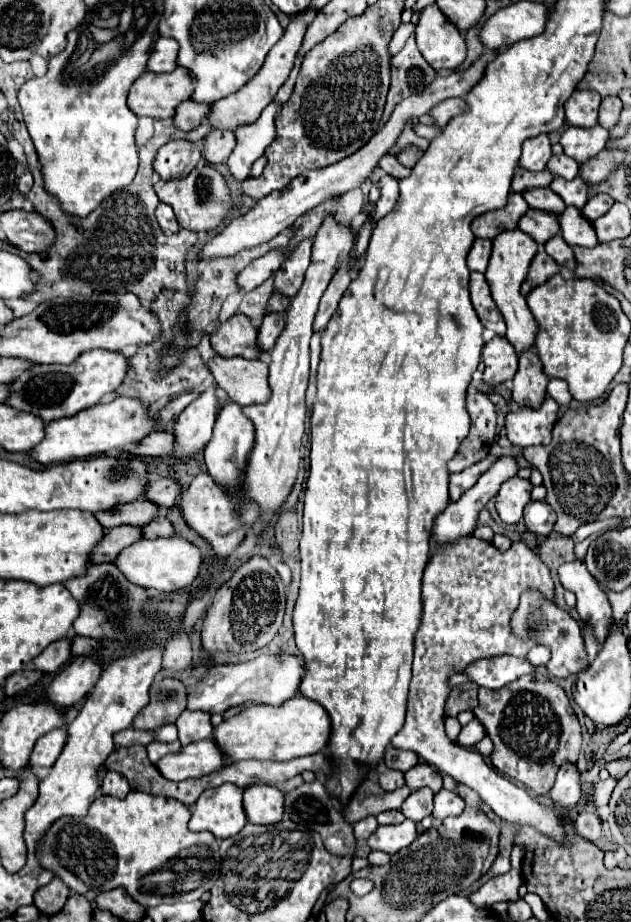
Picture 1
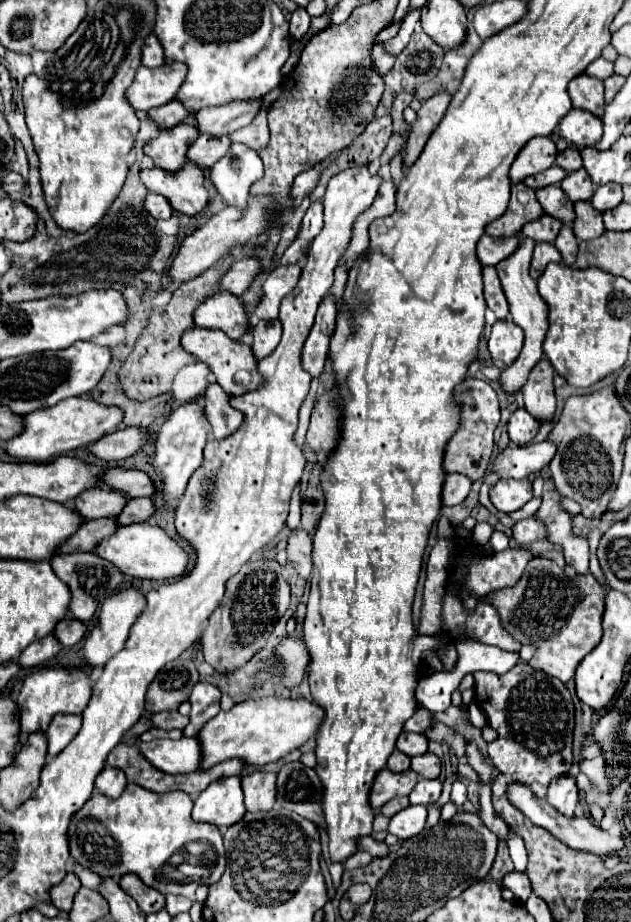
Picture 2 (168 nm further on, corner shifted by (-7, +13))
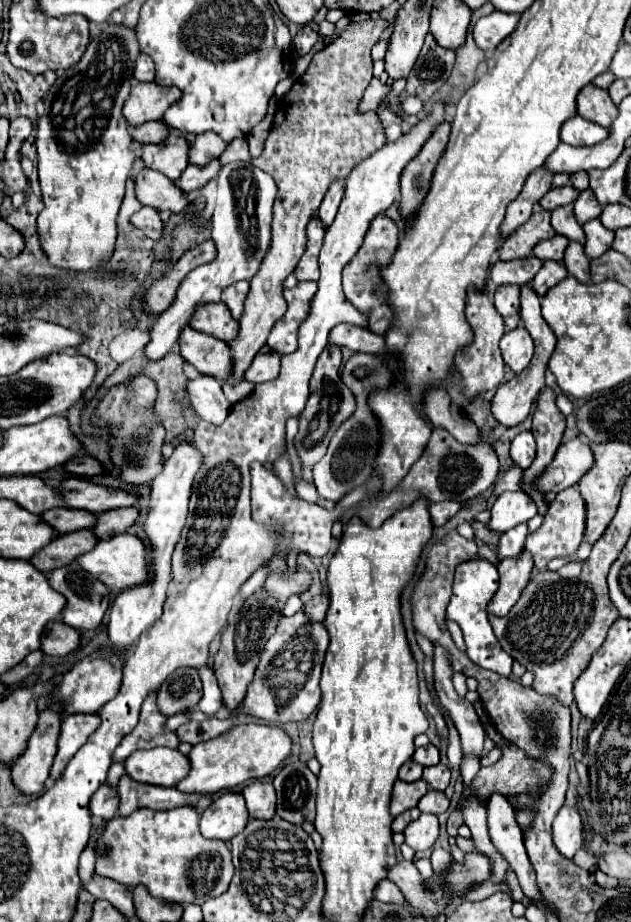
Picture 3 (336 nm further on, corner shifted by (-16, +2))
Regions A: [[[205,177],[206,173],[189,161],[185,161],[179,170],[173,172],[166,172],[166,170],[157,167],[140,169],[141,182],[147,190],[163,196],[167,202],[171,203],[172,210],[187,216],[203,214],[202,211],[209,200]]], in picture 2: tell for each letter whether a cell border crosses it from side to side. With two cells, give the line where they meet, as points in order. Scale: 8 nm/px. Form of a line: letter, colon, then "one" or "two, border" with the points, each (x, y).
A: one

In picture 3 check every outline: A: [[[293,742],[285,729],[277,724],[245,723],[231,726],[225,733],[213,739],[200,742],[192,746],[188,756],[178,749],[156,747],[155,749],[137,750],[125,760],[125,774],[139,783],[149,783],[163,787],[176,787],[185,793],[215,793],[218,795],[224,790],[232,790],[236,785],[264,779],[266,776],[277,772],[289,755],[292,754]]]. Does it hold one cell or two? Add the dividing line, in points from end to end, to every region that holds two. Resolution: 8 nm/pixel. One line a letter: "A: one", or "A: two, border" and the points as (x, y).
A: two, border (188, 756), (189, 770), (175, 786)

